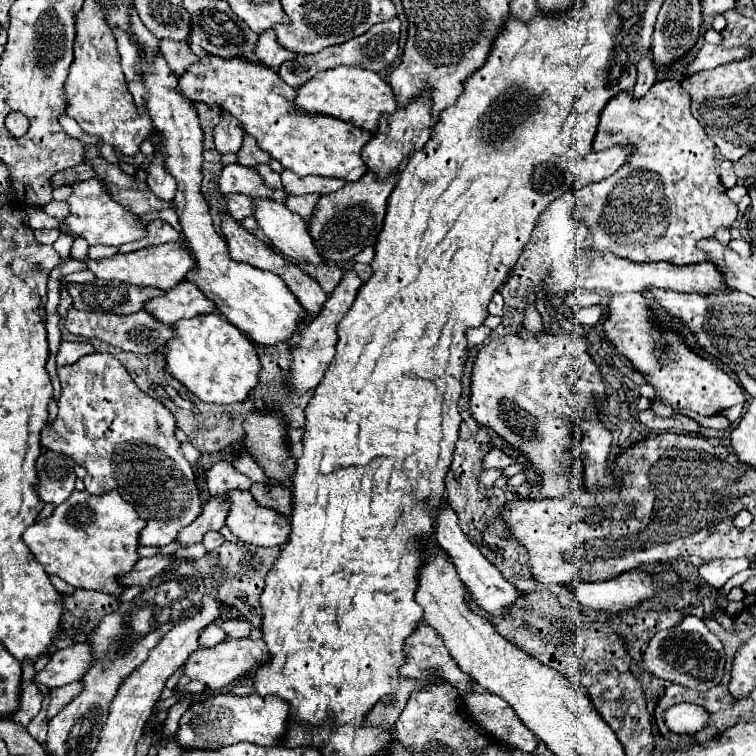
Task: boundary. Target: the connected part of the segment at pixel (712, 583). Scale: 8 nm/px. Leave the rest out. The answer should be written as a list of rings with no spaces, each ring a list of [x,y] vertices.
[[[712,559],[698,567],[698,577],[713,589],[720,589],[732,575],[750,567],[748,559]]]

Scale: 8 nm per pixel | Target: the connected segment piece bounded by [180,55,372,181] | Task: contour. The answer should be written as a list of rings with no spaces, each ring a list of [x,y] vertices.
[[[200,57],[198,63],[190,65],[182,73],[180,89],[194,103],[206,103],[210,107],[218,105],[218,109],[230,113],[240,121],[242,129],[256,139],[262,151],[298,175],[358,181],[366,173],[360,151],[364,143],[372,139],[372,133],[352,123],[342,123],[330,115],[308,115],[296,111],[296,89],[284,83],[276,71],[262,63],[250,63],[240,57]]]

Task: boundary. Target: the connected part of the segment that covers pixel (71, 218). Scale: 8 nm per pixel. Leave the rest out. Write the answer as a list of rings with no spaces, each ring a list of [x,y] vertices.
[[[100,179],[90,181],[76,181],[70,185],[72,193],[66,199],[70,207],[70,215],[62,219],[62,231],[68,231],[72,237],[84,237],[88,245],[114,245],[120,247],[122,243],[128,243],[132,239],[140,239],[146,235],[144,223],[136,219],[134,213],[130,213],[126,207],[116,203],[108,191],[102,187]]]

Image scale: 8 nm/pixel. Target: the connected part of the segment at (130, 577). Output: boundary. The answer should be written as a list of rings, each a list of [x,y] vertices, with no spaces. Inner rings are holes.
[[[158,555],[158,557],[148,557],[148,559],[140,559],[130,573],[120,575],[120,583],[124,583],[126,587],[130,585],[148,585],[148,581],[154,575],[160,575],[166,567],[170,565],[170,555]]]

